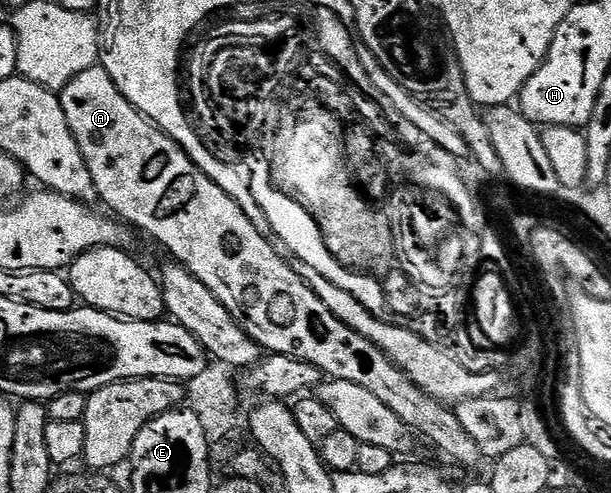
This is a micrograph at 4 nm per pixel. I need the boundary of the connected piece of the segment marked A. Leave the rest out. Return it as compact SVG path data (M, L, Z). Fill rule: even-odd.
M98 65L79 73L60 92L63 113L67 113L67 125L71 125L71 133L83 153L83 161L87 161L87 169L91 169L91 177L95 181L95 189L100 202L110 207L114 216L120 217L126 224L132 225L138 232L146 231L153 239L158 239L172 258L188 269L192 275L235 317L235 321L252 339L266 352L279 355L285 359L300 359L319 368L322 376L330 379L351 381L354 385L363 385L372 395L379 397L399 421L408 425L410 432L426 435L447 458L461 467L477 467L483 463L479 445L468 436L454 410L442 400L434 399L420 387L415 386L409 376L396 366L388 355L371 341L364 339L355 329L343 325L319 297L315 297L312 289L284 263L267 245L267 241L255 229L255 225L243 213L243 209L219 185L215 185L198 169L184 149L178 147L176 141L162 133L150 123L141 112L119 93L115 81Z

